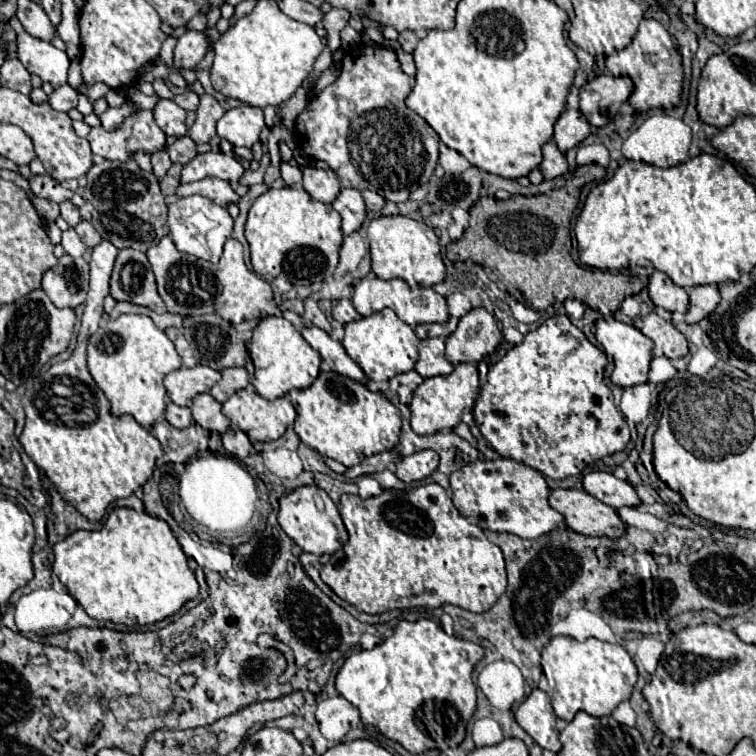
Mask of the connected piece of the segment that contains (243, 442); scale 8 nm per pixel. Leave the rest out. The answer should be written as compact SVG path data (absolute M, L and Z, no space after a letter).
M232 427L222 435L222 443L224 443L224 449L226 449L230 455L234 455L236 459L240 459L240 461L242 461L242 459L250 453L250 449L252 449L252 443L250 443L248 435L246 435L244 431L232 429Z

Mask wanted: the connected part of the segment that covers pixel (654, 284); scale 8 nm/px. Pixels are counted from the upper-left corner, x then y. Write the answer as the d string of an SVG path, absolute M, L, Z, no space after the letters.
M662 271L652 273L652 279L648 283L648 295L656 307L680 313L688 311L688 293L682 287L674 285L672 279Z

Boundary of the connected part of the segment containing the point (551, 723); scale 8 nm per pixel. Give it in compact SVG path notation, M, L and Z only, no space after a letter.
M532 689L532 693L526 697L526 701L518 707L514 713L518 725L542 747L550 749L554 753L560 751L558 741L558 729L556 729L556 715L550 705L550 697L540 691Z

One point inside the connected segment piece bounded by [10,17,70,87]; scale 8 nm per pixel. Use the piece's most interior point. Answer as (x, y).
(40, 58)

